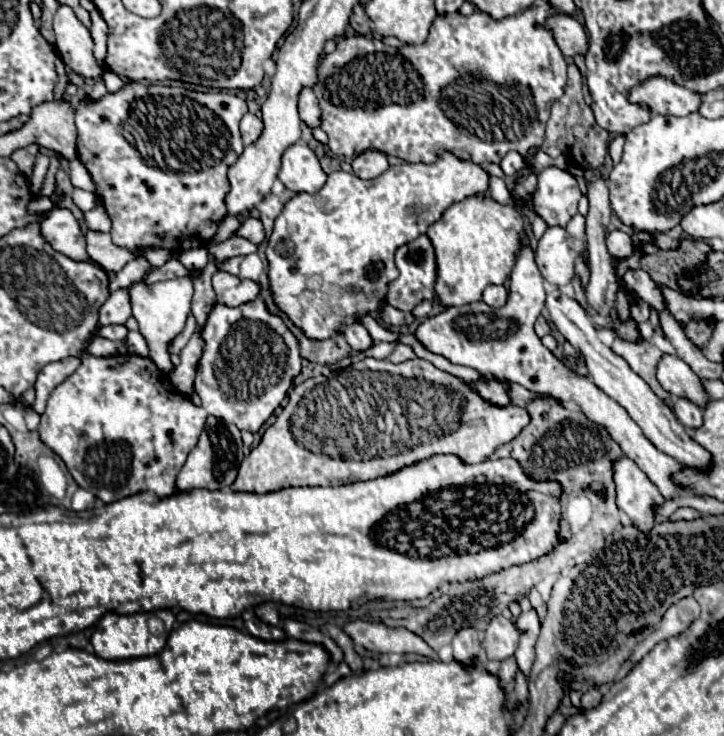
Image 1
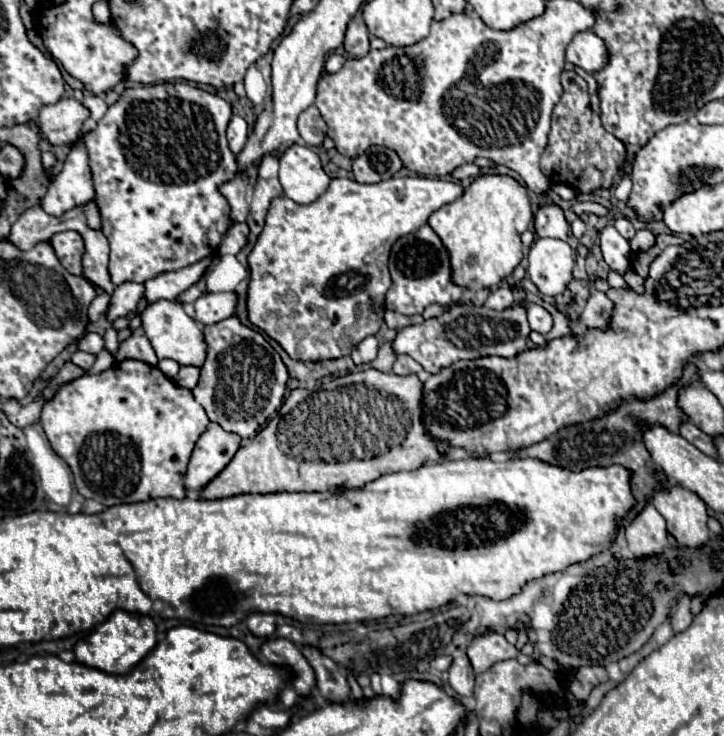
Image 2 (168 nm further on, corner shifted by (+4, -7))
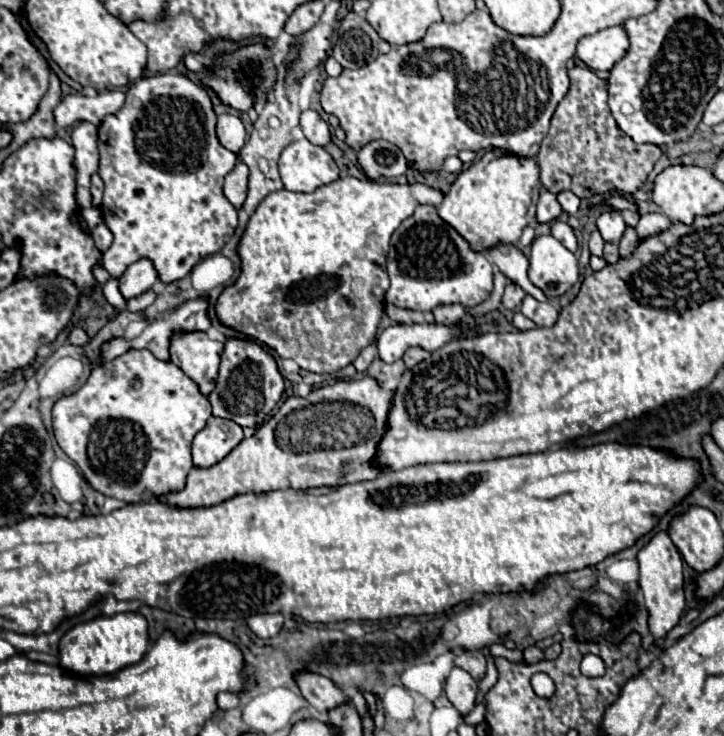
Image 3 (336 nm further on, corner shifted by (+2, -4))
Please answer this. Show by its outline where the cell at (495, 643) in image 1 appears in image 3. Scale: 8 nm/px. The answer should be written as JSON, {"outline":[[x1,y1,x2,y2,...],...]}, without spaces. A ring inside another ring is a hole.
{"outline":[[456,650,454,666,472,674,472,678,480,680,486,674,486,658,480,650]]}

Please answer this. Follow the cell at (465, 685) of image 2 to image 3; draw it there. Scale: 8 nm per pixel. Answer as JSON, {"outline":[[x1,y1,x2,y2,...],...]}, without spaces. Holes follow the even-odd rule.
{"outline":[[452,668,450,676,446,678,446,696,460,714,468,714,474,708,476,692,478,682,466,670]]}

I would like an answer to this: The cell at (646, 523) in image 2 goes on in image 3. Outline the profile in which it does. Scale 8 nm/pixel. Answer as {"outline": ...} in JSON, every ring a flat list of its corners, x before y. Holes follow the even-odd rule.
{"outline":[[658,532,652,536,652,540,638,552,636,556,640,566,640,588,644,594,644,602,650,612,650,634,656,640,656,644,664,646,664,636,670,628,674,628,680,620,680,614,686,606,684,600,684,578,682,578,682,556,670,536,666,532]]}

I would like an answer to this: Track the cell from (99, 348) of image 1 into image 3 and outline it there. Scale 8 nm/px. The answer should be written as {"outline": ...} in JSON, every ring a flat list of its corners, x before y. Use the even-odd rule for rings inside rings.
{"outline":[[72,328,70,334,68,334,68,342,74,344,74,346,88,346,90,344,90,336,82,330,82,328]]}

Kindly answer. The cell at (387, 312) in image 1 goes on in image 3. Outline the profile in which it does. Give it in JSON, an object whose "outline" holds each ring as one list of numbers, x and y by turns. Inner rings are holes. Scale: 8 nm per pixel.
{"outline":[[386,304,386,314,392,322,400,322,400,324,416,324,416,322,426,322,422,312,414,312,414,310,402,310,396,308,392,304]]}

